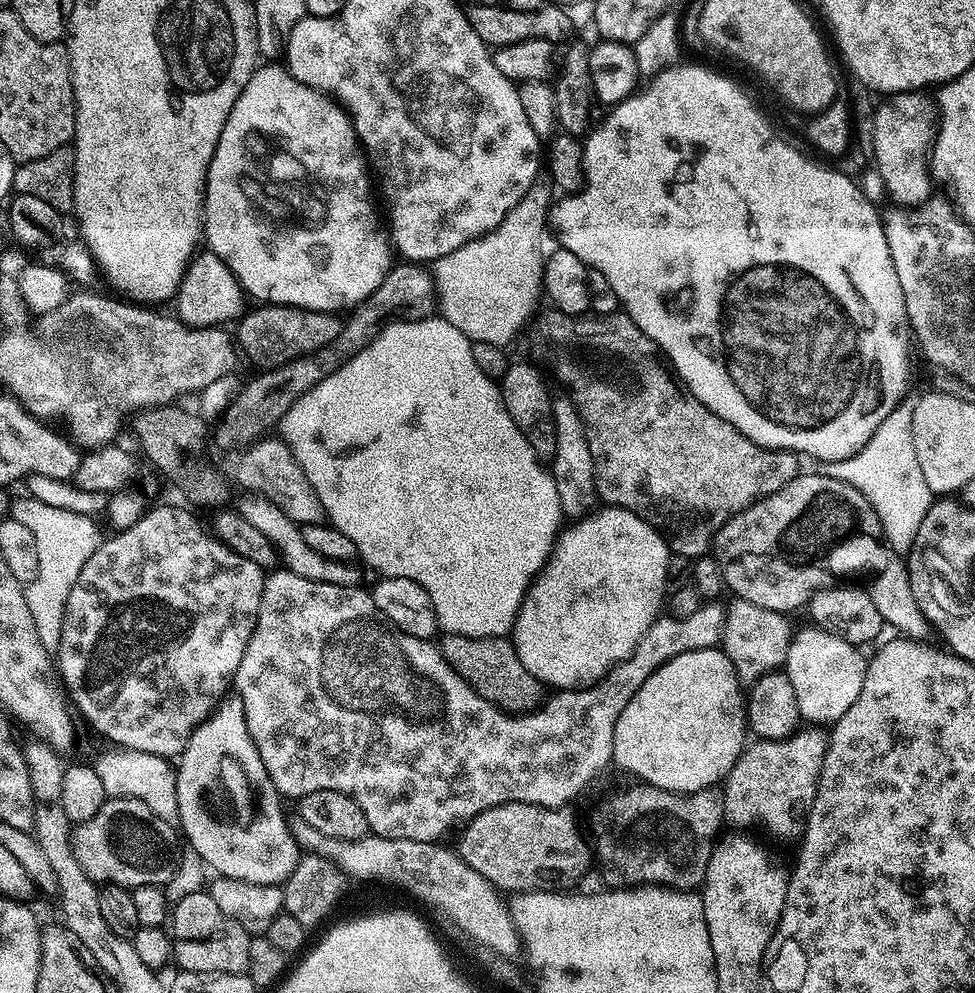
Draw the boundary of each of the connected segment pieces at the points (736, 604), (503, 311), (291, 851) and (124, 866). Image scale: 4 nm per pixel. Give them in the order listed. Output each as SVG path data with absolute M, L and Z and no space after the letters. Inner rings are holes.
M735 598L729 601L724 613L722 650L730 658L737 679L755 682L768 672L783 669L788 659L788 646L794 637L794 628L788 625L789 617L782 612L754 606L754 602Z
M527 199L520 200L487 235L468 240L431 265L434 300L438 308L440 304L439 315L458 326L469 341L508 346L520 327L533 319L536 303L542 300L546 252L540 249L540 239L544 232L546 236L550 208L547 203L540 204L536 212L528 212L528 203ZM464 245L468 252L464 252ZM456 256L460 256L460 264L456 264ZM448 260L452 260L452 272L456 272L456 268L468 268L468 276L464 276L468 284L460 284L460 288L468 288L468 296L456 292L456 280L452 280L452 292L448 292Z
M232 694L221 700L208 720L195 728L187 746L178 757L175 769L178 824L187 847L197 852L205 865L211 871L213 868L220 876L255 884L283 885L288 875L296 869L302 851L295 842L289 821L284 821L284 814L280 810L280 791L274 786L262 762L262 756L258 754L258 748L250 738L239 696Z
M109 798L94 818L73 827L72 853L97 885L116 884L131 890L147 884L167 885L180 863L182 840L173 821L158 818L150 806L137 800Z

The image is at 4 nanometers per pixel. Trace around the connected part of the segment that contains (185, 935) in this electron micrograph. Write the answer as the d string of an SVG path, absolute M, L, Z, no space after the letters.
M201 890L194 894L186 894L186 898L175 901L170 916L172 920L173 918L181 919L180 946L178 942L181 969L193 972L217 972L218 974L247 973L250 933L242 926L238 926L238 922L226 918L222 910L218 910L211 891Z

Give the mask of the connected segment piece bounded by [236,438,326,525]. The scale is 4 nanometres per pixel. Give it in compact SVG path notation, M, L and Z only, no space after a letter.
M261 438L239 453L240 461L236 464L237 482L246 491L252 492L248 494L255 494L271 502L278 510L282 510L282 514L286 514L286 518L290 518L296 524L325 523L322 502L318 494L314 494L314 486L310 486L302 466L298 466L298 462L292 456L292 451L283 444L282 440L268 439L270 438Z

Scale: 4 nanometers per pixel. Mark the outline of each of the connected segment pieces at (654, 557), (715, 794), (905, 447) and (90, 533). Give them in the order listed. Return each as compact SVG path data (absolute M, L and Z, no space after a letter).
M604 506L569 524L572 525L569 528L567 525L557 535L556 543L552 546L552 552L548 555L548 561L532 577L532 585L529 586L528 593L522 598L516 621L512 623L510 633L510 641L518 654L518 658L521 659L522 665L526 666L526 669L530 670L530 674L534 674L534 677L540 680L544 686L549 689L552 687L552 690L588 688L591 684L598 683L615 664L620 664L626 658L630 658L630 654L634 654L634 646L638 646L638 642L642 642L646 630L650 630L650 626L661 615L662 605L666 600L664 582L666 580L666 564L670 555L668 541L652 525L646 523L643 516L625 508Z
M643 782L633 783L633 788L618 796L612 796L601 802L592 812L592 832L596 835L596 844L594 840L594 860L598 865L600 863L600 876L605 880L609 889L613 888L635 888L637 886L663 886L666 888L682 888L685 890L696 890L704 883L706 866L710 862L710 854L713 847L721 835L720 824L725 823L724 819L724 794L719 787L703 788L697 792L671 792L654 787L653 784Z
M905 398L896 409L888 415L886 422L874 430L870 442L862 450L853 452L846 460L826 460L815 465L815 475L834 478L854 486L866 498L869 509L880 519L879 531L889 548L907 554L912 549L918 526L934 502L930 486L926 486L926 477L918 467L918 454L914 454L912 437L913 401Z
M20 496L17 500L15 497L10 504L10 516L30 529L38 545L38 575L24 589L26 606L30 606L35 629L43 645L54 650L60 645L66 598L70 598L70 590L74 590L74 582L78 582L82 566L90 562L90 554L94 554L102 542L100 528L90 517L80 512L71 512L68 508L35 500L32 496Z

